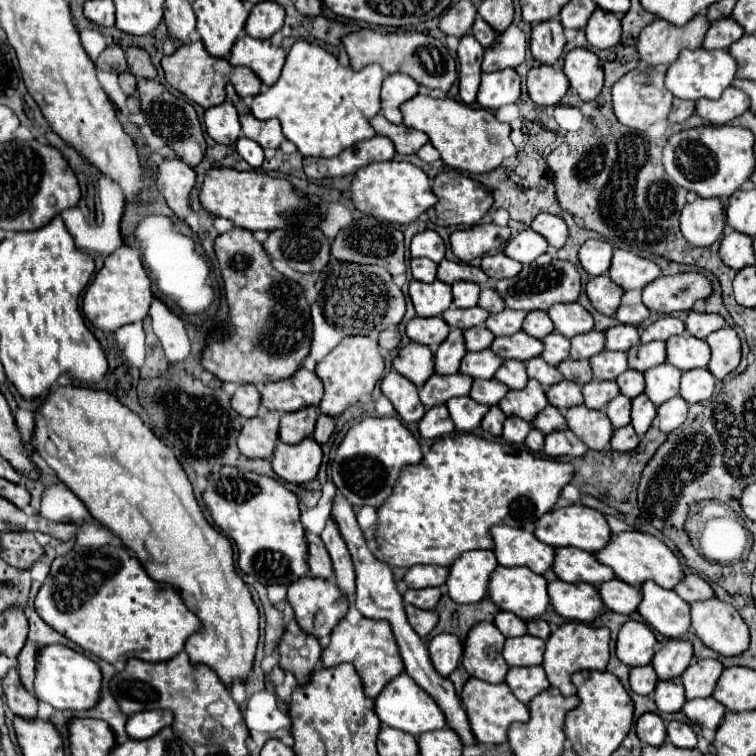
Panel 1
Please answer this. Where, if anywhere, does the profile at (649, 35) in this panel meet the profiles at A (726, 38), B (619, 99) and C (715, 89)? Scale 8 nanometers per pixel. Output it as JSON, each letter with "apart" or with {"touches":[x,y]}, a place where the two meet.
{"A":{"touches":[704,35]},"B":{"touches":[652,66]},"C":{"touches":[680,51]}}

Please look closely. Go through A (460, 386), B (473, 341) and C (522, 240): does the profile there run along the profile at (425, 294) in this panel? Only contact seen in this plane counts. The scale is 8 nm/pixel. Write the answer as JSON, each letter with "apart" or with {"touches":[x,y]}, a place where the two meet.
{"A":"apart","B":"apart","C":"apart"}

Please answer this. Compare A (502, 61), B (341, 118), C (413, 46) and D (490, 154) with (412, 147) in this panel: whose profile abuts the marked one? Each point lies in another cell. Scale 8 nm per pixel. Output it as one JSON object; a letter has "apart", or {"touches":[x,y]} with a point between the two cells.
{"A":"apart","B":{"touches":[371,124]},"C":"apart","D":{"touches":[417,129]}}

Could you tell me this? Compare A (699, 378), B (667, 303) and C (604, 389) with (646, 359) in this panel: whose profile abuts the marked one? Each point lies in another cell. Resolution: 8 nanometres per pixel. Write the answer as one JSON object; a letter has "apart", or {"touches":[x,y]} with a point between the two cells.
{"A":"apart","B":"apart","C":"apart"}

